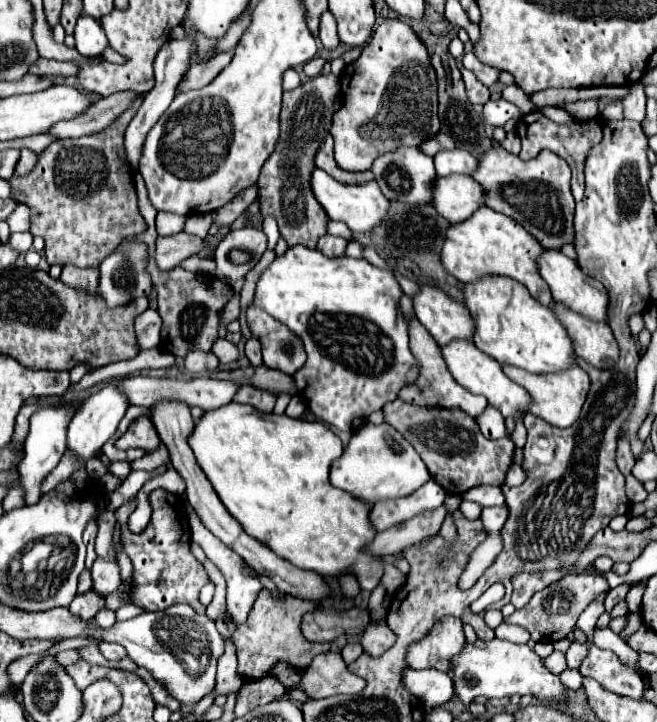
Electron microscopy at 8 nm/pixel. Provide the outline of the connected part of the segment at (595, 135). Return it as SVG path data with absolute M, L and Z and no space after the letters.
M533 112L533 114L527 114L521 118L523 120L523 126L519 130L519 136L521 136L521 142L523 142L523 148L521 148L521 154L519 158L525 160L525 158L535 158L541 150L551 150L559 156L563 156L567 160L567 164L571 166L573 170L573 178L571 178L571 192L573 192L573 198L575 202L579 202L583 198L583 166L585 166L585 160L587 160L587 154L593 146L597 146L601 142L601 126L599 122L587 122L587 124L575 124L575 126L559 126L555 122L551 122L549 118L545 118L541 112Z

